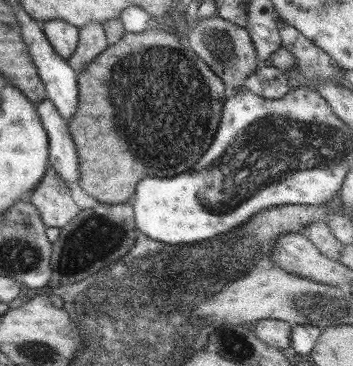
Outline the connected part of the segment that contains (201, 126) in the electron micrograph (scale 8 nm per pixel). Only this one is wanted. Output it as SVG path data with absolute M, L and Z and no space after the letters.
M157 28L151 31L144 31L143 33L129 33L126 34L113 45L108 46L105 51L102 51L91 63L89 63L85 71L78 74L78 88L79 88L79 105L75 116L71 118L68 123L69 133L75 143L77 151L77 159L81 165L82 173L79 176L78 185L95 200L101 203L129 203L127 199L135 193L135 185L143 179L143 177L174 177L179 173L185 173L189 167L193 167L201 155L209 149L217 127L221 123L221 113L227 98L229 96L227 85L224 81L212 72L212 69L191 49L186 42L179 39L176 31L169 31L169 29Z

